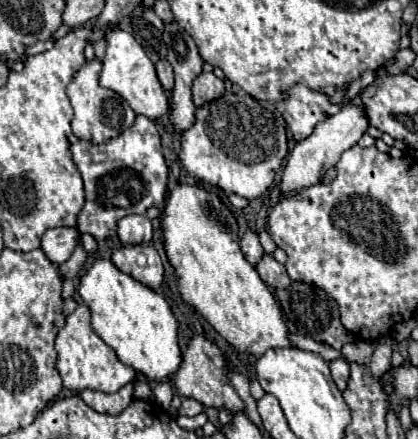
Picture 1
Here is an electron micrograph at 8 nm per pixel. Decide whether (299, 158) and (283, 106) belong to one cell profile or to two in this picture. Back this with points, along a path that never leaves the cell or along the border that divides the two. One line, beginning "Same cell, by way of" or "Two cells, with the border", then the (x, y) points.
Two cells, with the border (297, 142), (309, 137), (318, 123), (324, 121), (326, 117), (330, 117), (330, 115), (335, 115), (344, 105)

